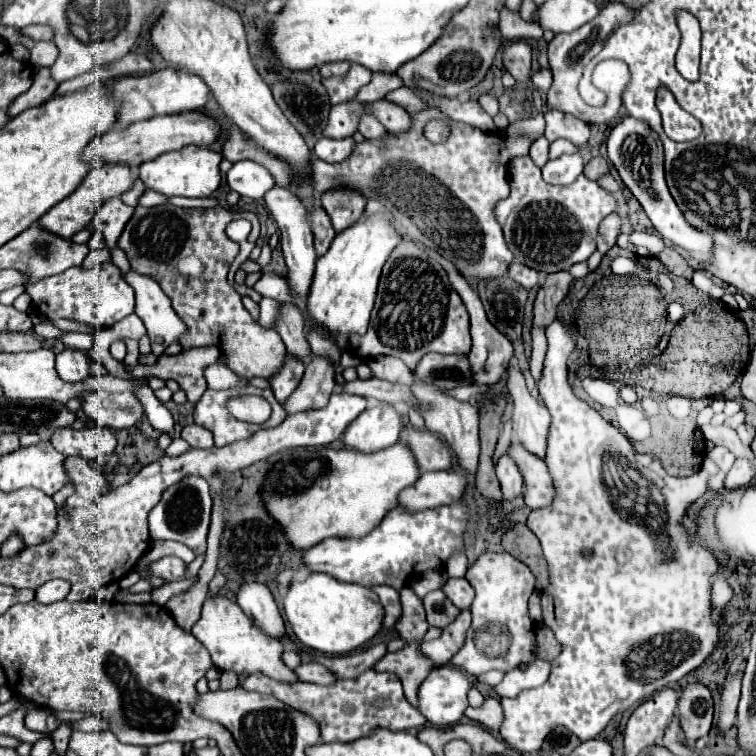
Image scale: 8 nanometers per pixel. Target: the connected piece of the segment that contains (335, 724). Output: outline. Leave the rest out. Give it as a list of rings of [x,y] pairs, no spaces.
[[[367,670],[353,680],[337,680],[333,686],[309,682],[281,684],[263,674],[247,676],[241,686],[249,692],[271,694],[283,704],[315,718],[319,722],[323,742],[353,742],[367,736],[377,726],[389,730],[417,730],[427,722],[405,698],[399,678],[395,674],[379,674],[375,670]]]

